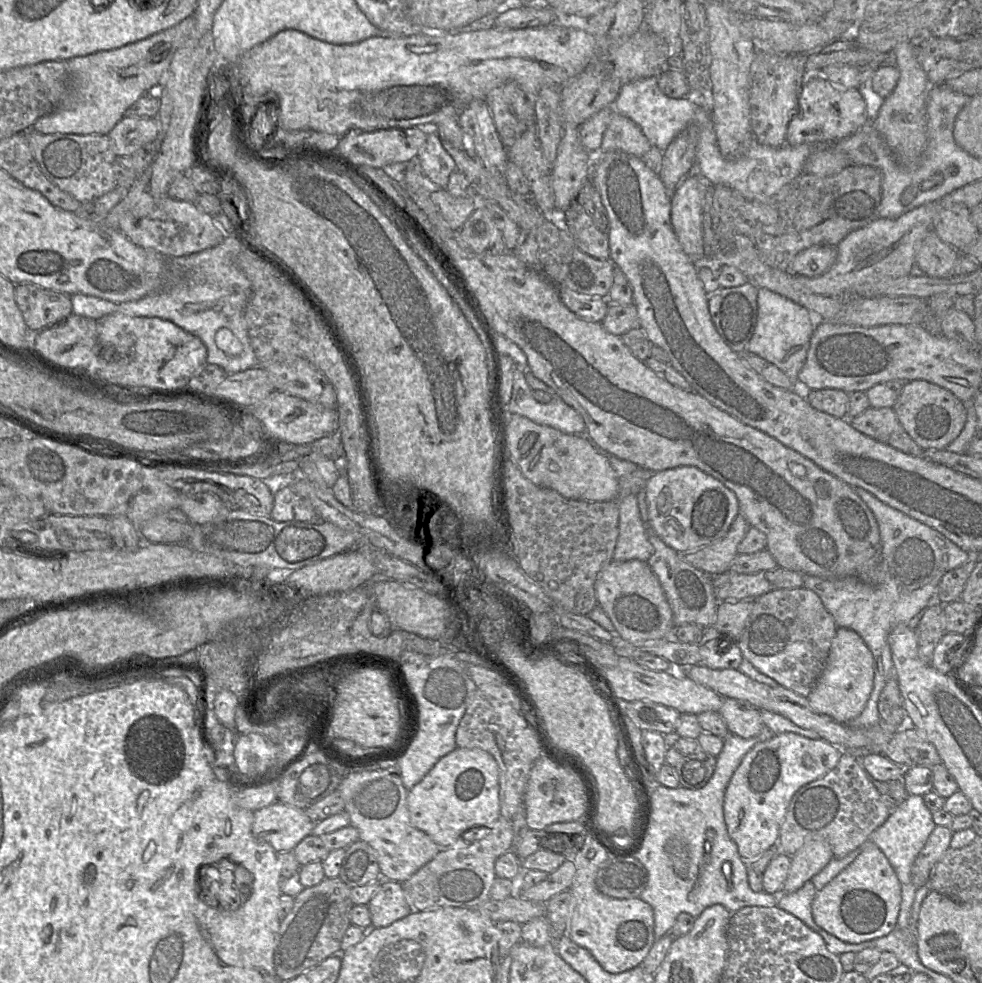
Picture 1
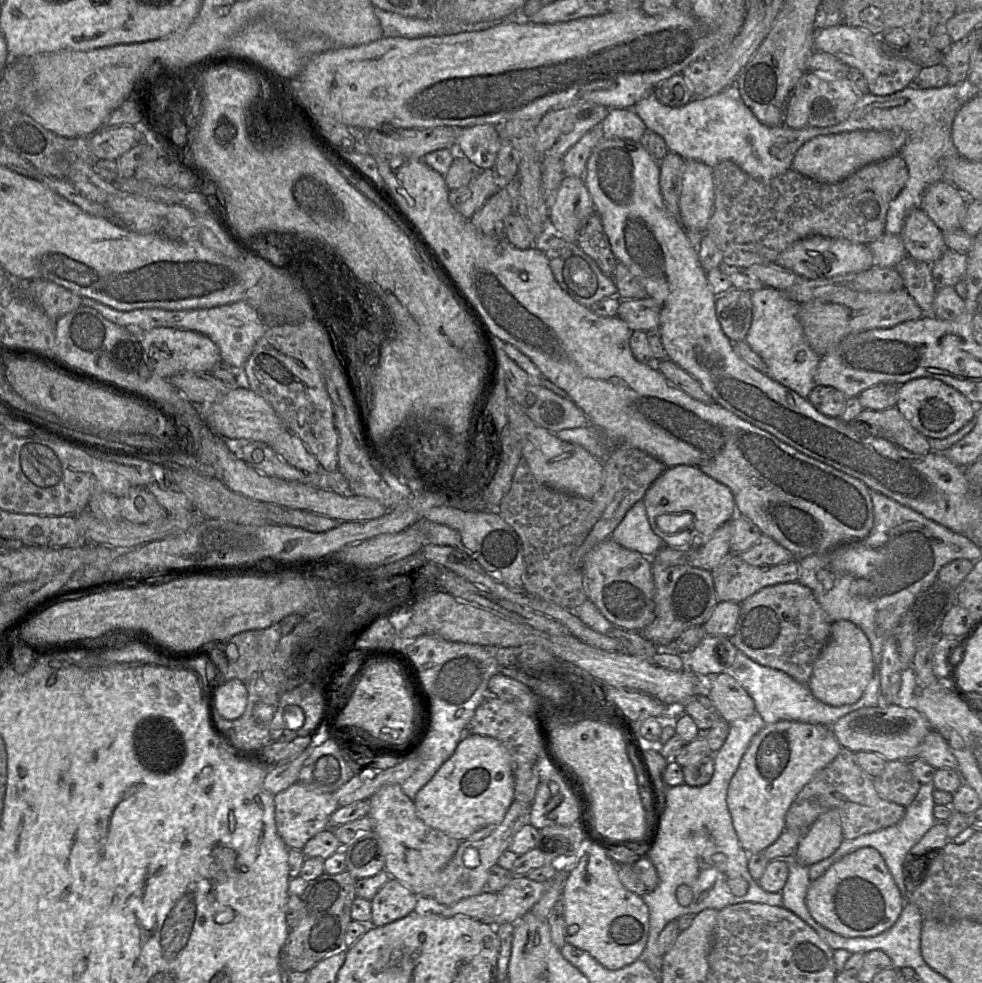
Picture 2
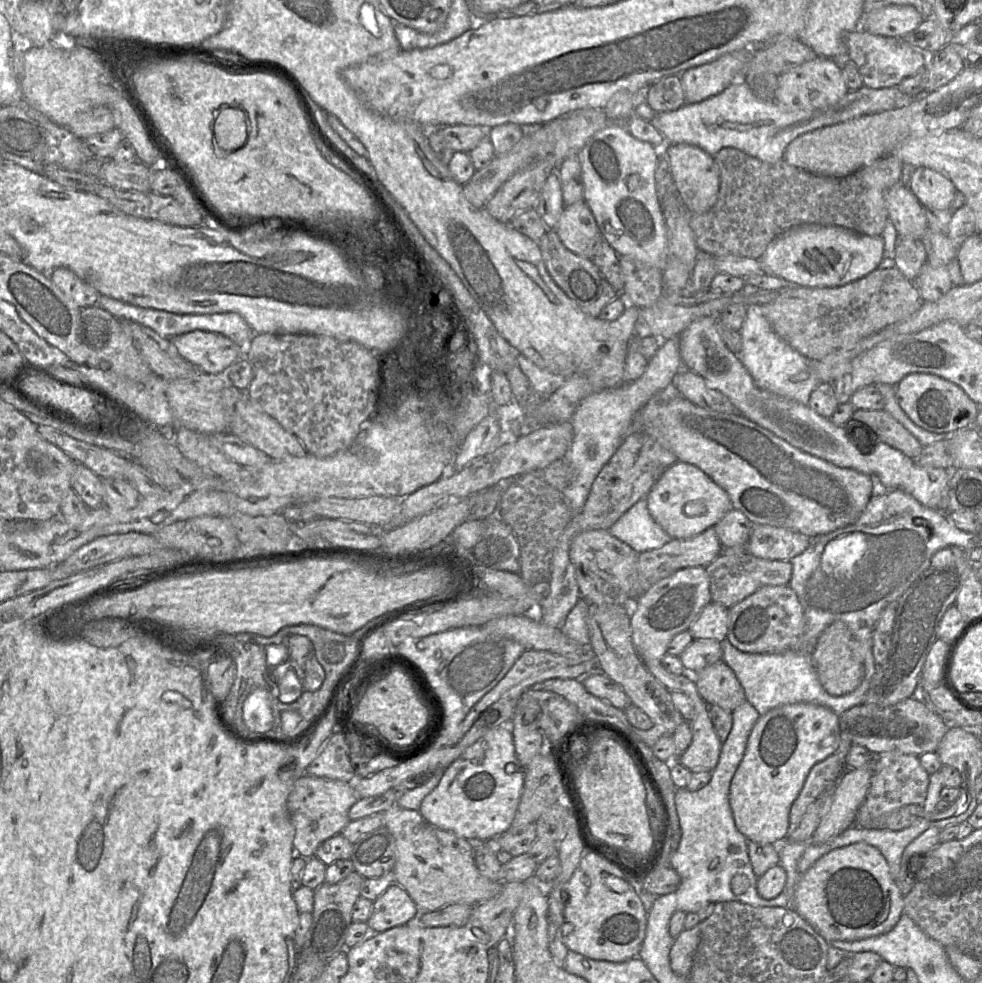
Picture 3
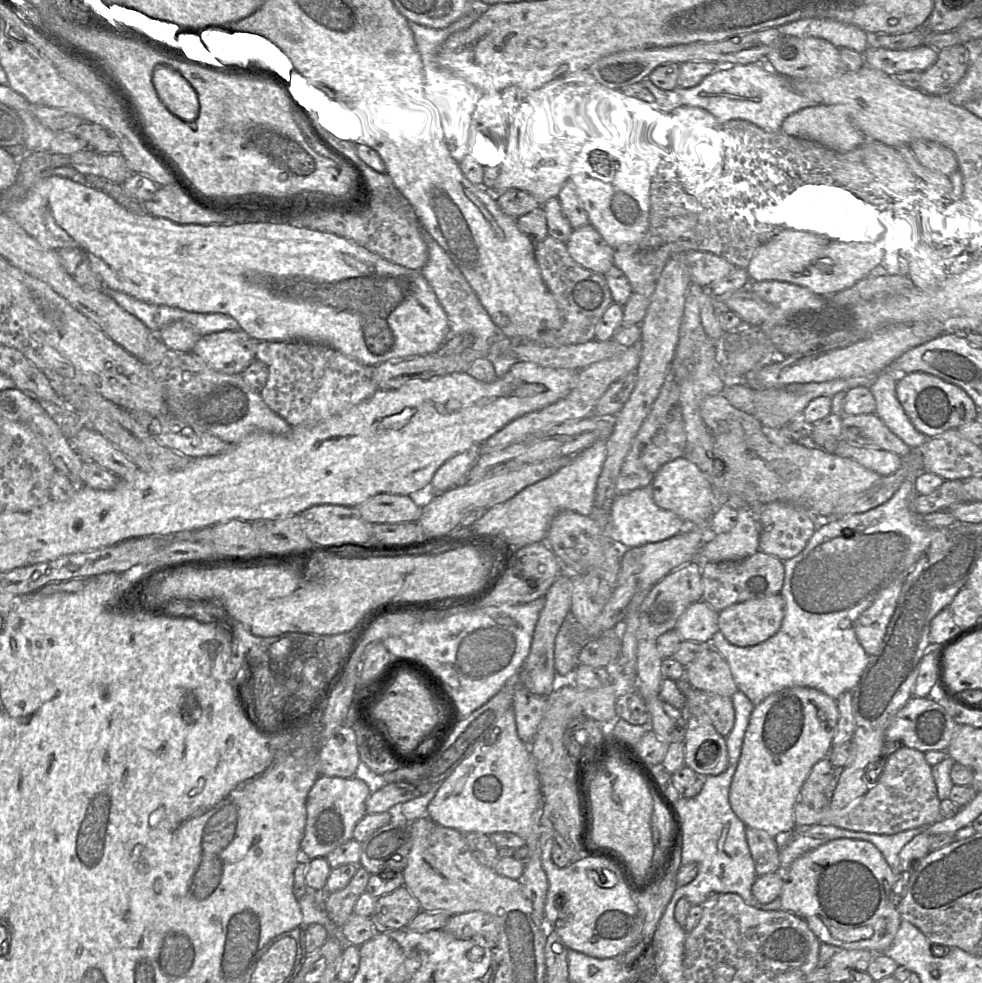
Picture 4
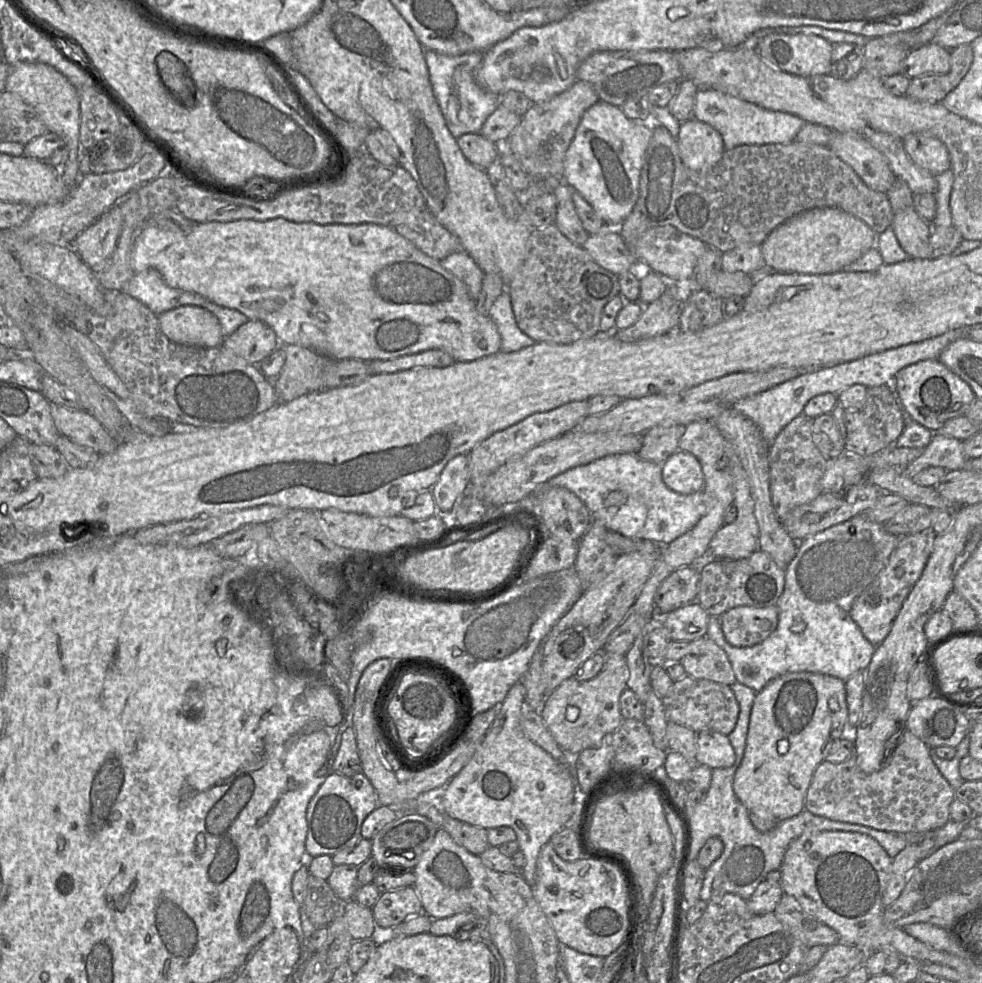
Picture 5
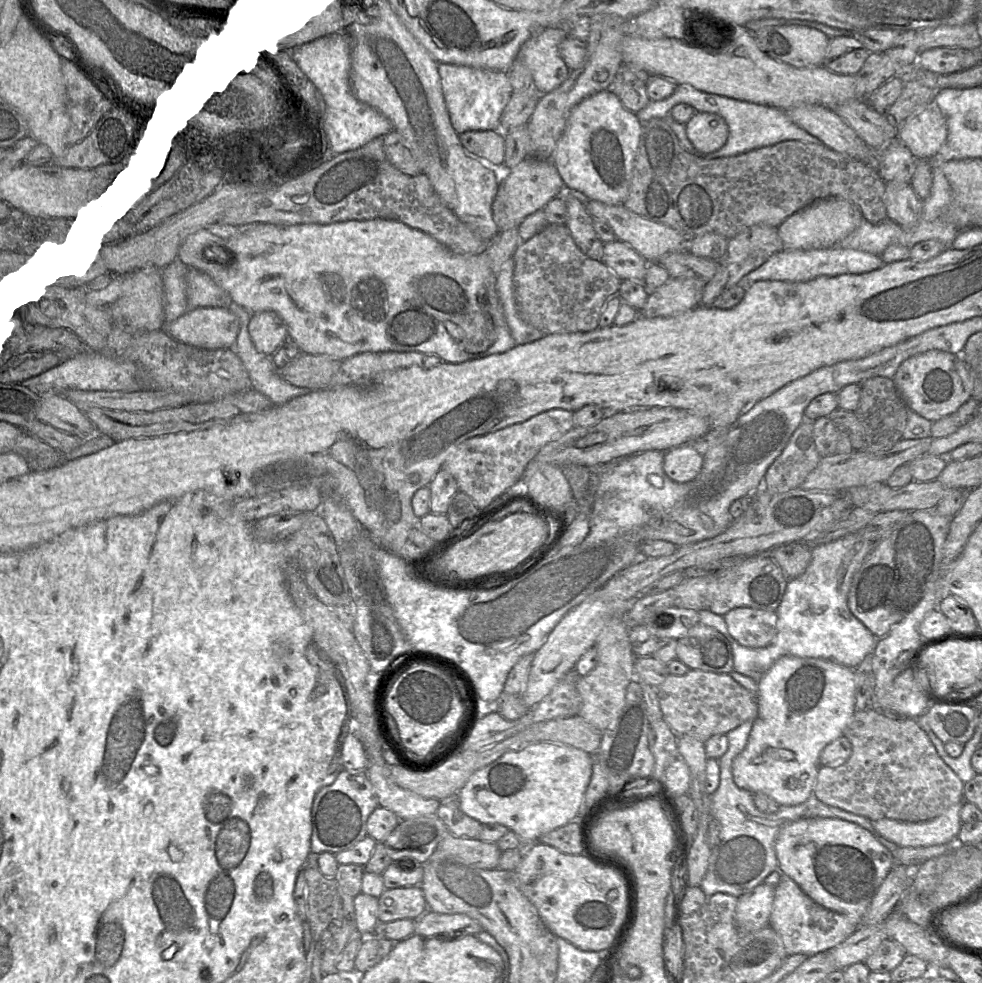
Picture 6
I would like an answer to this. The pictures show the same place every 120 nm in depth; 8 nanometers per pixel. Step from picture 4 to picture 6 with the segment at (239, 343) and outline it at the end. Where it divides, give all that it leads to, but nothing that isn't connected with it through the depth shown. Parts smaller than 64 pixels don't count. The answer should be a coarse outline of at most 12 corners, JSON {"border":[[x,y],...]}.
{"border":[[273,311],[251,313],[247,330],[255,349],[271,355],[287,337]]}

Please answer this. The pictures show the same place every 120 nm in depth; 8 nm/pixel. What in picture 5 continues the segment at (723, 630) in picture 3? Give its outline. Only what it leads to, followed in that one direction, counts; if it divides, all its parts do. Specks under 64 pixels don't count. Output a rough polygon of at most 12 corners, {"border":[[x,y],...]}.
{"border":[[693,601],[662,616],[657,624],[670,640],[706,636],[710,615]]}

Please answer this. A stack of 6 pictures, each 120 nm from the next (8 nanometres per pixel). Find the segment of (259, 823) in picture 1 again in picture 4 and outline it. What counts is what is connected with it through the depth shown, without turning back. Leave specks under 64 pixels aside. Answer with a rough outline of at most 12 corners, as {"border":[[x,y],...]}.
{"border":[[319,776],[306,800],[300,849],[326,857],[353,839],[371,792]]}

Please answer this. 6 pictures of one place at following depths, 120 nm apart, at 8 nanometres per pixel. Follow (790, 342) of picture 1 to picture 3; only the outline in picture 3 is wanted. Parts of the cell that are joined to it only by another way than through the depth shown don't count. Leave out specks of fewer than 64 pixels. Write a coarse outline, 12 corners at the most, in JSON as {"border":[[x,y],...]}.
{"border":[[747,306],[738,359],[759,389],[807,405],[811,361]]}

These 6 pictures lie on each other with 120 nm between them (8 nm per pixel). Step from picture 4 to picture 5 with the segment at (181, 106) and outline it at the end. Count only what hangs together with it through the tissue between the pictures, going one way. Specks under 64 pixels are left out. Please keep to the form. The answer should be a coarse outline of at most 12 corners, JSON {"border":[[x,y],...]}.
{"border":[[172,53],[157,58],[159,76],[185,107],[196,103],[194,82]]}

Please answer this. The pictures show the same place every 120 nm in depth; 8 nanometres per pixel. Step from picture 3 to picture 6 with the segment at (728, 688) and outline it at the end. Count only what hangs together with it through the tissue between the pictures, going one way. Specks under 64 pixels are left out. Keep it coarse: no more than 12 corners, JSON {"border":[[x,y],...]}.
{"border":[[698,623],[677,640],[690,670],[730,674],[730,642]]}

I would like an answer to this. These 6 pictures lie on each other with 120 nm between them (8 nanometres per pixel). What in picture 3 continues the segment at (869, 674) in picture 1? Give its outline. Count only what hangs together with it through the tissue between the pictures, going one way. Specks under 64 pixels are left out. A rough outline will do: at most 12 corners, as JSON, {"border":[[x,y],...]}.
{"border":[[843,621],[820,634],[812,663],[825,691],[843,696],[864,677]]}

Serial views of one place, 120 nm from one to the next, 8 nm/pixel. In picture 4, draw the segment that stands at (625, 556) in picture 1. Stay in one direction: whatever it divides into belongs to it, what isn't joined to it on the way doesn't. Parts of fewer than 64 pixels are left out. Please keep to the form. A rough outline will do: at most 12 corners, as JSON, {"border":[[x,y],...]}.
{"border":[[651,485],[615,497],[605,535],[629,548],[687,524]]}

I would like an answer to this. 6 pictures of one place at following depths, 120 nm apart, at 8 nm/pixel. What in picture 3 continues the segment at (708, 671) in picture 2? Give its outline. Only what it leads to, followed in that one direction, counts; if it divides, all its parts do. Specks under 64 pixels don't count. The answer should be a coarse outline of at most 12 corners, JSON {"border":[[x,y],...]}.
{"border":[[693,640],[679,656],[684,675],[716,663],[718,644]]}

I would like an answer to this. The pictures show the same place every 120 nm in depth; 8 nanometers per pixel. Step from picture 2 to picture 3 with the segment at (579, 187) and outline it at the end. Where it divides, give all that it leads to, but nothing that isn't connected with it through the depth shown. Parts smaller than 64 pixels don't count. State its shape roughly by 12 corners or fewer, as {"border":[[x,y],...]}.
{"border":[[584,199],[564,207],[555,231],[567,249],[593,258],[603,239]]}

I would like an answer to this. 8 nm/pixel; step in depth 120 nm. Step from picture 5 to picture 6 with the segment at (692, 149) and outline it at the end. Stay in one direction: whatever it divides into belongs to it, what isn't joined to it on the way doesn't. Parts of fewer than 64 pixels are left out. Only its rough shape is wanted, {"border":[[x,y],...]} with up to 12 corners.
{"border":[[696,112],[685,124],[698,155],[718,151],[729,129],[718,114]]}

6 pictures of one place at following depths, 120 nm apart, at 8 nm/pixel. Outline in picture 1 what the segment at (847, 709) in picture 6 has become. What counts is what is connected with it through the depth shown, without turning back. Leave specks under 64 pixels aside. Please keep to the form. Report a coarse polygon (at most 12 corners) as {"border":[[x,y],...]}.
{"border":[[785,732],[732,776],[724,818],[740,856],[775,848],[794,794],[843,750]]}

